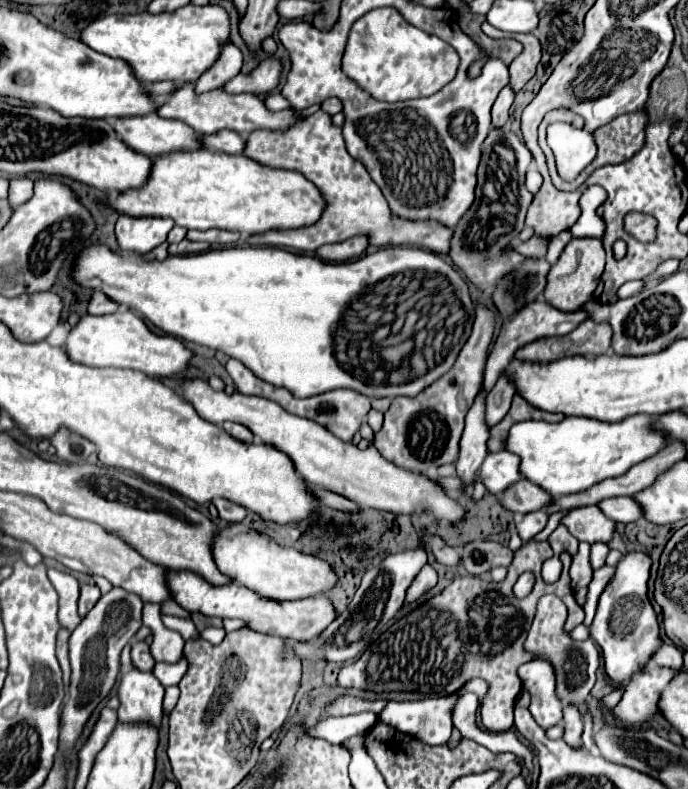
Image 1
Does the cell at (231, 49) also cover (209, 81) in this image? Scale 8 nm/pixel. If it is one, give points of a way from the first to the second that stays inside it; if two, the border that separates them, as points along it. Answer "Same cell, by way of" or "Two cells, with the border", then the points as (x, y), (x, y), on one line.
Same cell, by way of (225, 75), (212, 83)

